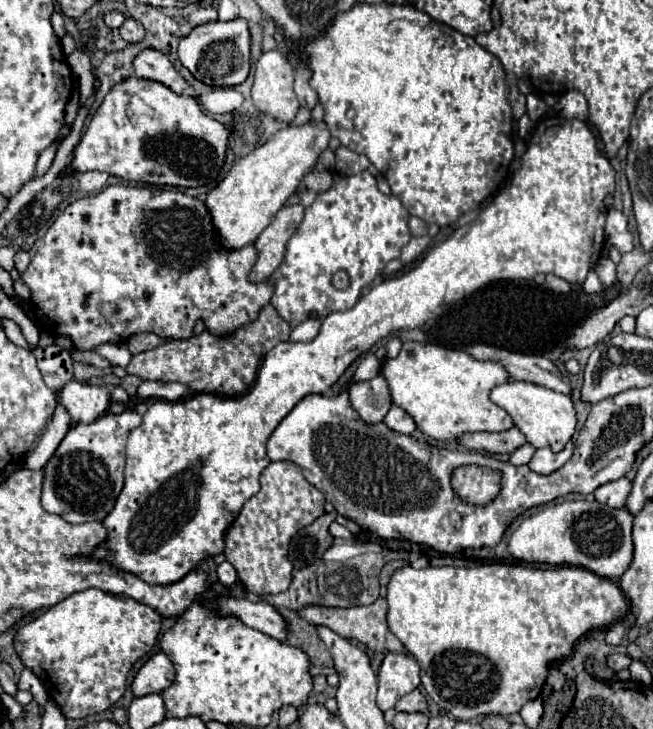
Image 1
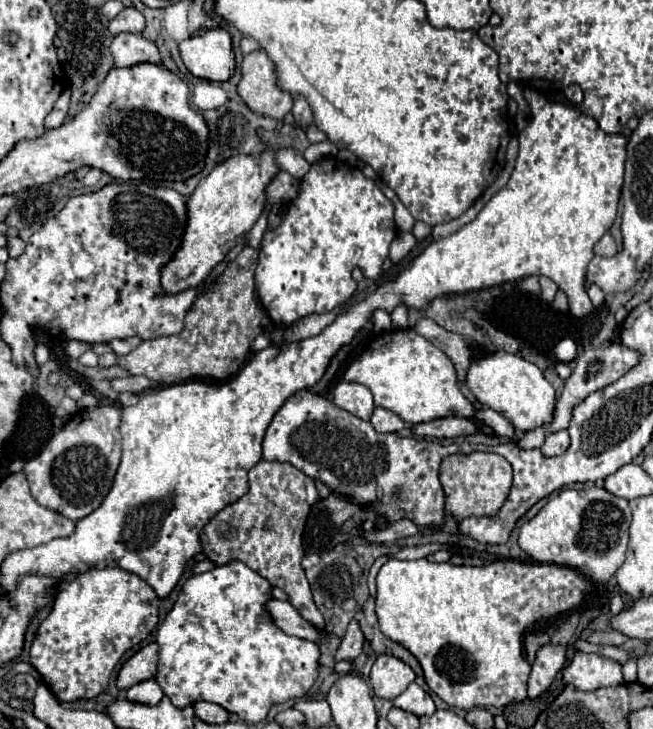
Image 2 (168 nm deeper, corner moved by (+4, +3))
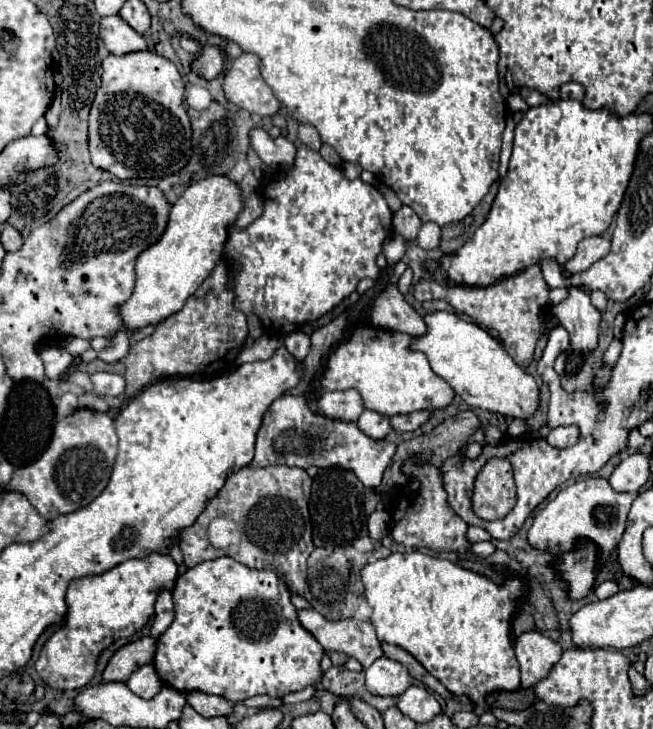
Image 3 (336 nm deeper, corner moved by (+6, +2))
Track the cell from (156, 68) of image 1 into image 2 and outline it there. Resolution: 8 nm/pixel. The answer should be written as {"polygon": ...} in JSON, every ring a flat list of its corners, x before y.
{"polygon":[[117,33,109,45,117,67,133,67,137,63,161,63,159,49,153,41,135,33]]}

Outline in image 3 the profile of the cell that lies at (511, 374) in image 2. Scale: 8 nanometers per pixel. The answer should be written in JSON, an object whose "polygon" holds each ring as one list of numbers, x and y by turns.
{"polygon":[[453,312,427,314,425,322,427,334,423,338,413,338,411,348,425,352,433,372,449,382,455,394,459,394,469,406,521,420,531,418,539,410,541,398,535,378,523,370,481,326,471,324]]}

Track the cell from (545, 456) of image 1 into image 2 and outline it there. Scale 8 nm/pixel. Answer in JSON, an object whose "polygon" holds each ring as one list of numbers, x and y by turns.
{"polygon":[[563,429,563,431,557,431,553,435,549,435,545,439,545,445,541,447,541,451,547,455,547,457,553,457,553,455,561,455,565,453,569,447,569,433]]}

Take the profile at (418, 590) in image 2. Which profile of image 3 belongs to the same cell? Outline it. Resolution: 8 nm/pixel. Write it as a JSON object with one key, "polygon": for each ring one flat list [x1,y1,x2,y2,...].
{"polygon":[[393,552,389,558,375,560,361,570,365,598,373,608,371,624,381,642,401,646,415,656,423,668,435,676,451,694,467,696,481,712,487,710,485,698,493,692,519,690,519,662,509,644,511,618,517,612,517,600,525,596,525,584,519,576,495,584,487,576,465,570,449,560,431,558,423,552]]}

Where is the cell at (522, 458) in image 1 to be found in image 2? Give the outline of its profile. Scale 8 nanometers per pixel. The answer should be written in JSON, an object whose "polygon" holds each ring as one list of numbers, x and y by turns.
{"polygon":[[607,343,603,347,597,347,597,349,585,349,583,355,577,359,575,363,575,369,573,369,573,375,565,381,565,389,563,389,563,395,561,399,555,403,555,409,553,409,553,421,551,423,545,423,537,429,531,429,527,433,521,435,519,443,521,449,537,449,543,445,545,437,555,433,555,431,561,431,561,429,567,429,569,427,569,417,571,417,571,409,573,405,577,405,577,401,581,401,581,397,587,397,591,391,597,391,597,389,603,389,605,385,617,381,621,375,625,375,633,365,637,363,637,353,633,353,633,349,621,345,621,343]]}

